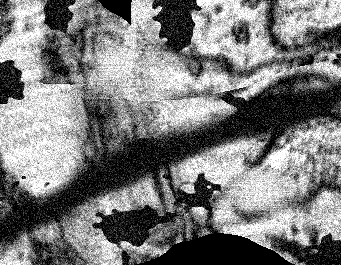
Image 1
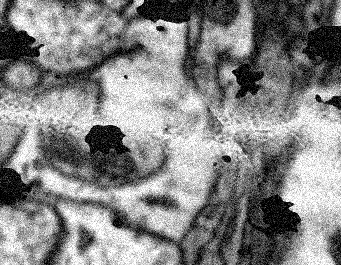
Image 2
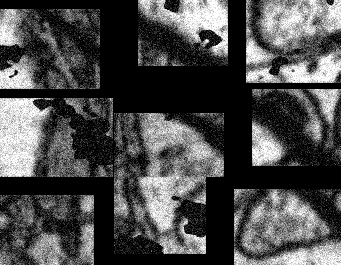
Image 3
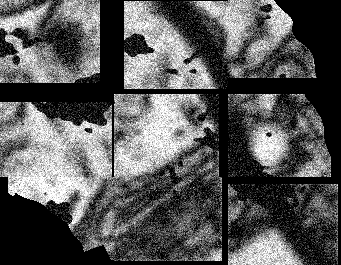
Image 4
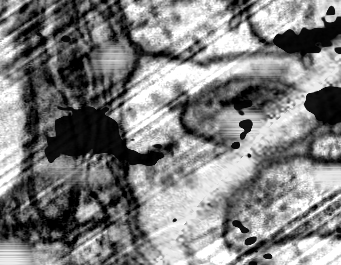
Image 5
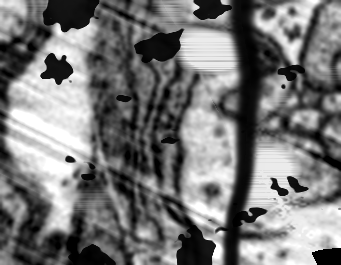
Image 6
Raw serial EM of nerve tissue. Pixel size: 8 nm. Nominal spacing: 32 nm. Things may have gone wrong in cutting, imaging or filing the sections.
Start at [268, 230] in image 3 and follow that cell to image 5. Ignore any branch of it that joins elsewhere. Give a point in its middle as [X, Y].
[299, 197]

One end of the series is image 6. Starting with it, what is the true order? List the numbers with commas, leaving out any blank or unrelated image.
6, 1, 2, 4, 3, 5

